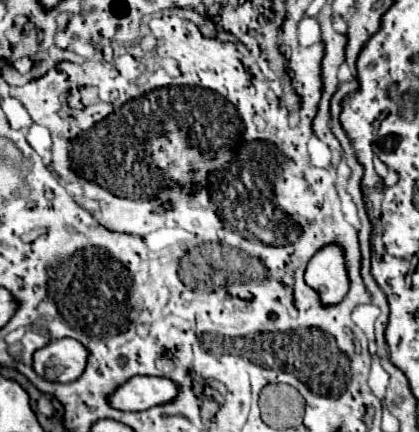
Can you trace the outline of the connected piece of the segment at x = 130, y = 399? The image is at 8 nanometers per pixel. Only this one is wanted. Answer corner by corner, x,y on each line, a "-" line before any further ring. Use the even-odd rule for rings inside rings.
133,377
111,395
111,405
121,411
145,411
175,401
179,385
165,377

